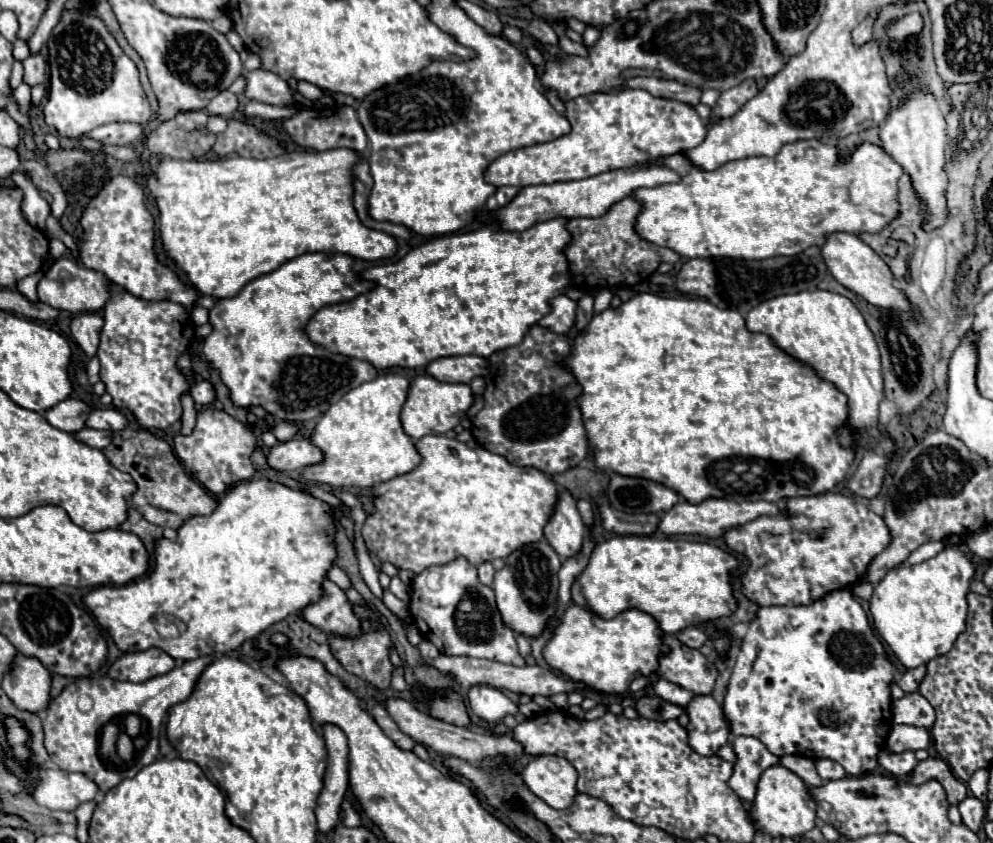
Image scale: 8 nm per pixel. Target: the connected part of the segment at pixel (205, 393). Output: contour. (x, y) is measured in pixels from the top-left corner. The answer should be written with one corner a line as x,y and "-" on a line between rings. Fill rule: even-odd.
198,381
192,389
190,389
190,395
194,397
194,401
198,405
210,405
214,399
216,399
216,393
214,393
214,387
210,381

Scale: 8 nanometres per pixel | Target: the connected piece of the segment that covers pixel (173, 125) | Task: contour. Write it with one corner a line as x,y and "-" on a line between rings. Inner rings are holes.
188,111
162,123
146,137
152,155
172,159
202,159
214,145
214,135
206,129
204,111

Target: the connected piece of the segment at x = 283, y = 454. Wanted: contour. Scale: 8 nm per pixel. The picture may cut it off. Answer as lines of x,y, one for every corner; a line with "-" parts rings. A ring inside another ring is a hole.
290,439
278,443
268,453
268,465
276,471
294,471
308,465
316,465
324,459
324,453
308,439

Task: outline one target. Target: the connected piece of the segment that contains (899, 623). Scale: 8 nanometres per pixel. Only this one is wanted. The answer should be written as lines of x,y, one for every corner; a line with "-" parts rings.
946,547
936,557
922,561
918,565
890,569
886,577
874,587
874,593
870,597
870,613
874,619
874,627
906,669
924,665
934,657
948,653
956,637
966,629
966,613
968,613
966,595
970,591
974,571
976,565
968,559
966,553
962,553
958,547

